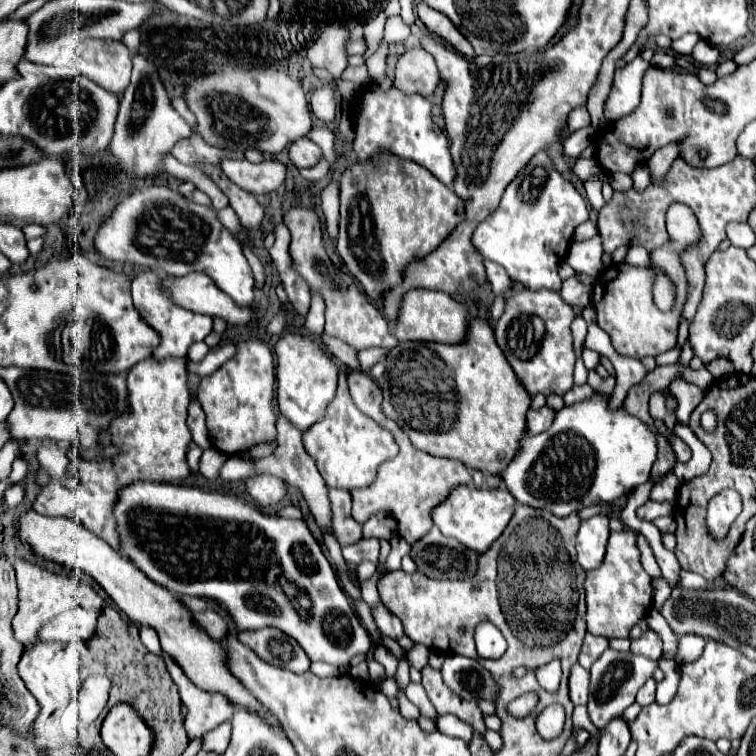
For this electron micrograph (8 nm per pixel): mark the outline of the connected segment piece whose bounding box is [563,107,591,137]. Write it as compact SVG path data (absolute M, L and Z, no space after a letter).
M577 107L575 111L571 111L571 117L567 121L567 129L563 133L563 137L571 135L573 131L577 129L583 129L583 127L589 127L591 125L591 119L589 119L589 113L587 113L587 107Z

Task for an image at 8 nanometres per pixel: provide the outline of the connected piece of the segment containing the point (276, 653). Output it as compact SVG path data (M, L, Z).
M265 627L257 631L239 631L237 639L243 645L251 647L251 651L255 651L263 661L281 663L291 671L301 671L303 669L301 663L309 663L309 657L299 647L299 643L295 643L295 639L291 639L289 635L281 633L275 627Z

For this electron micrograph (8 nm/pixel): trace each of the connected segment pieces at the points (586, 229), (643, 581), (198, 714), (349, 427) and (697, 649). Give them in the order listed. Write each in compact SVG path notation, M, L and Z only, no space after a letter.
M585 221L580 224L574 233L574 240L580 242L583 240L591 239L598 233L597 227L593 222Z
M629 529L611 531L603 563L597 569L587 571L585 591L587 591L587 617L585 617L587 631L595 635L603 635L607 639L613 637L627 639L631 627L649 615L653 605L651 603L653 589L651 577L641 567L641 551L637 549L635 531Z
M165 655L165 663L167 669L175 681L175 685L179 687L179 695L181 701L187 705L189 713L185 719L185 731L189 741L193 739L201 739L207 731L215 729L217 725L221 725L223 721L231 719L235 713L235 705L229 703L229 699L225 699L219 693L207 693L197 689L181 671L181 667L171 661Z
M343 371L339 375L337 395L329 403L325 419L315 423L311 431L303 433L303 445L307 453L315 459L317 469L325 479L327 487L347 489L347 491L369 487L375 481L377 467L399 453L393 435L387 431L387 437L381 437L381 427L355 407L355 403L349 397L347 375Z
M685 635L679 639L679 655L677 655L677 663L689 663L695 661L705 647L705 639L699 635Z

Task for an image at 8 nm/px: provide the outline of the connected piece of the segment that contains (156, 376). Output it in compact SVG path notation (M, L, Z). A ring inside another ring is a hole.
M181 357L167 359L145 359L139 361L127 375L129 403L133 407L131 415L123 415L111 423L107 435L103 435L105 445L117 445L121 453L113 459L81 459L77 445L69 453L71 465L63 479L45 485L33 503L37 513L49 517L69 517L79 521L83 527L105 539L113 549L119 551L119 537L115 533L113 521L113 501L123 485L135 481L159 481L159 483L183 483L191 473L185 463L185 451L191 443L191 433L185 425L189 407L187 389L187 363Z

